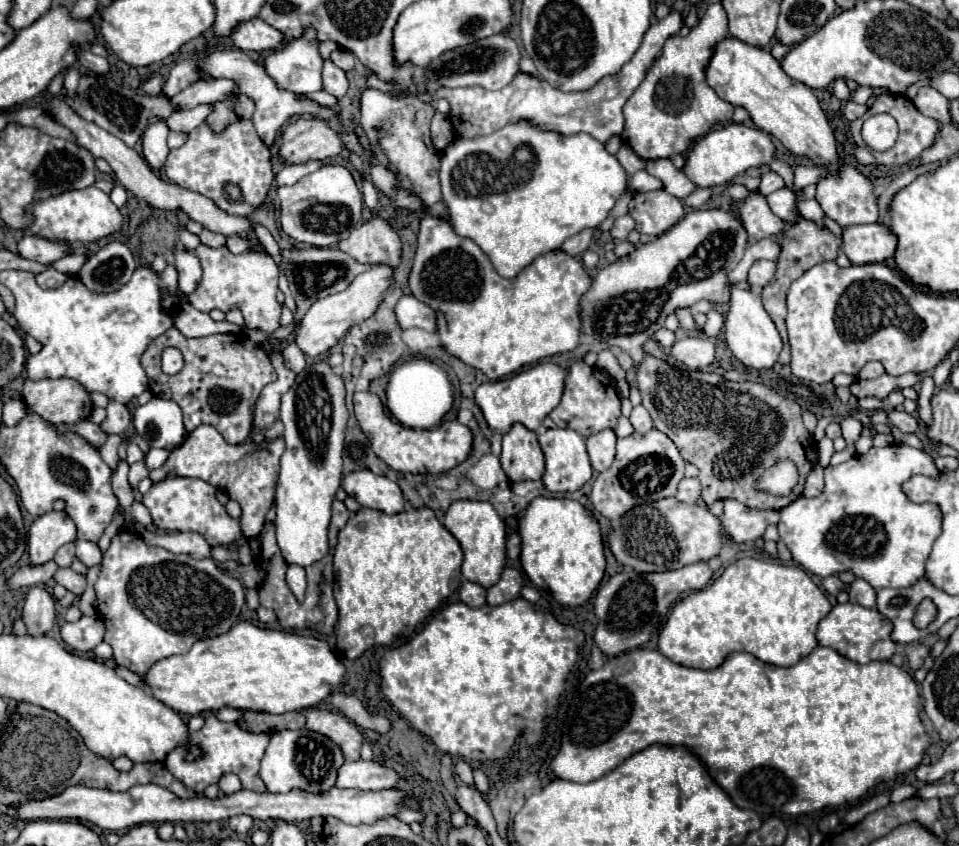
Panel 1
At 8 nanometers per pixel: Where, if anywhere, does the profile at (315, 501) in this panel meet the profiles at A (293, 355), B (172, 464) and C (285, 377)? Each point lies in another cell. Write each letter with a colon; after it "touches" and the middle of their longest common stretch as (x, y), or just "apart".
A: touches (303, 368)
B: touches (279, 469)
C: touches (283, 394)

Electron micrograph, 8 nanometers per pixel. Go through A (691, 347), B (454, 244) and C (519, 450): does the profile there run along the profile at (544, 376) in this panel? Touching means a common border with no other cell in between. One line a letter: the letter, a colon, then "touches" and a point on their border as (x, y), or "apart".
A: apart
B: touches (503, 377)
C: touches (523, 425)

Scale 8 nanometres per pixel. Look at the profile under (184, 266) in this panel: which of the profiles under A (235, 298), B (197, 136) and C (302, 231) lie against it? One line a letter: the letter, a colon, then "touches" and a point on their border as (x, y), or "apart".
A: touches (202, 273)
B: apart
C: apart

